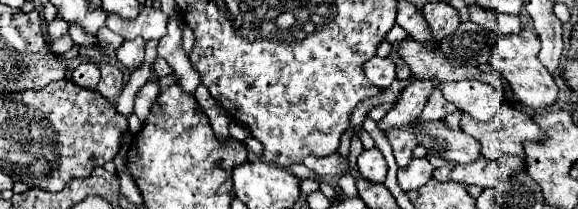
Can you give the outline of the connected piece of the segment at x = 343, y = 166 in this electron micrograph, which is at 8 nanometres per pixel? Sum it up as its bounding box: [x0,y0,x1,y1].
[304,152,350,176]

